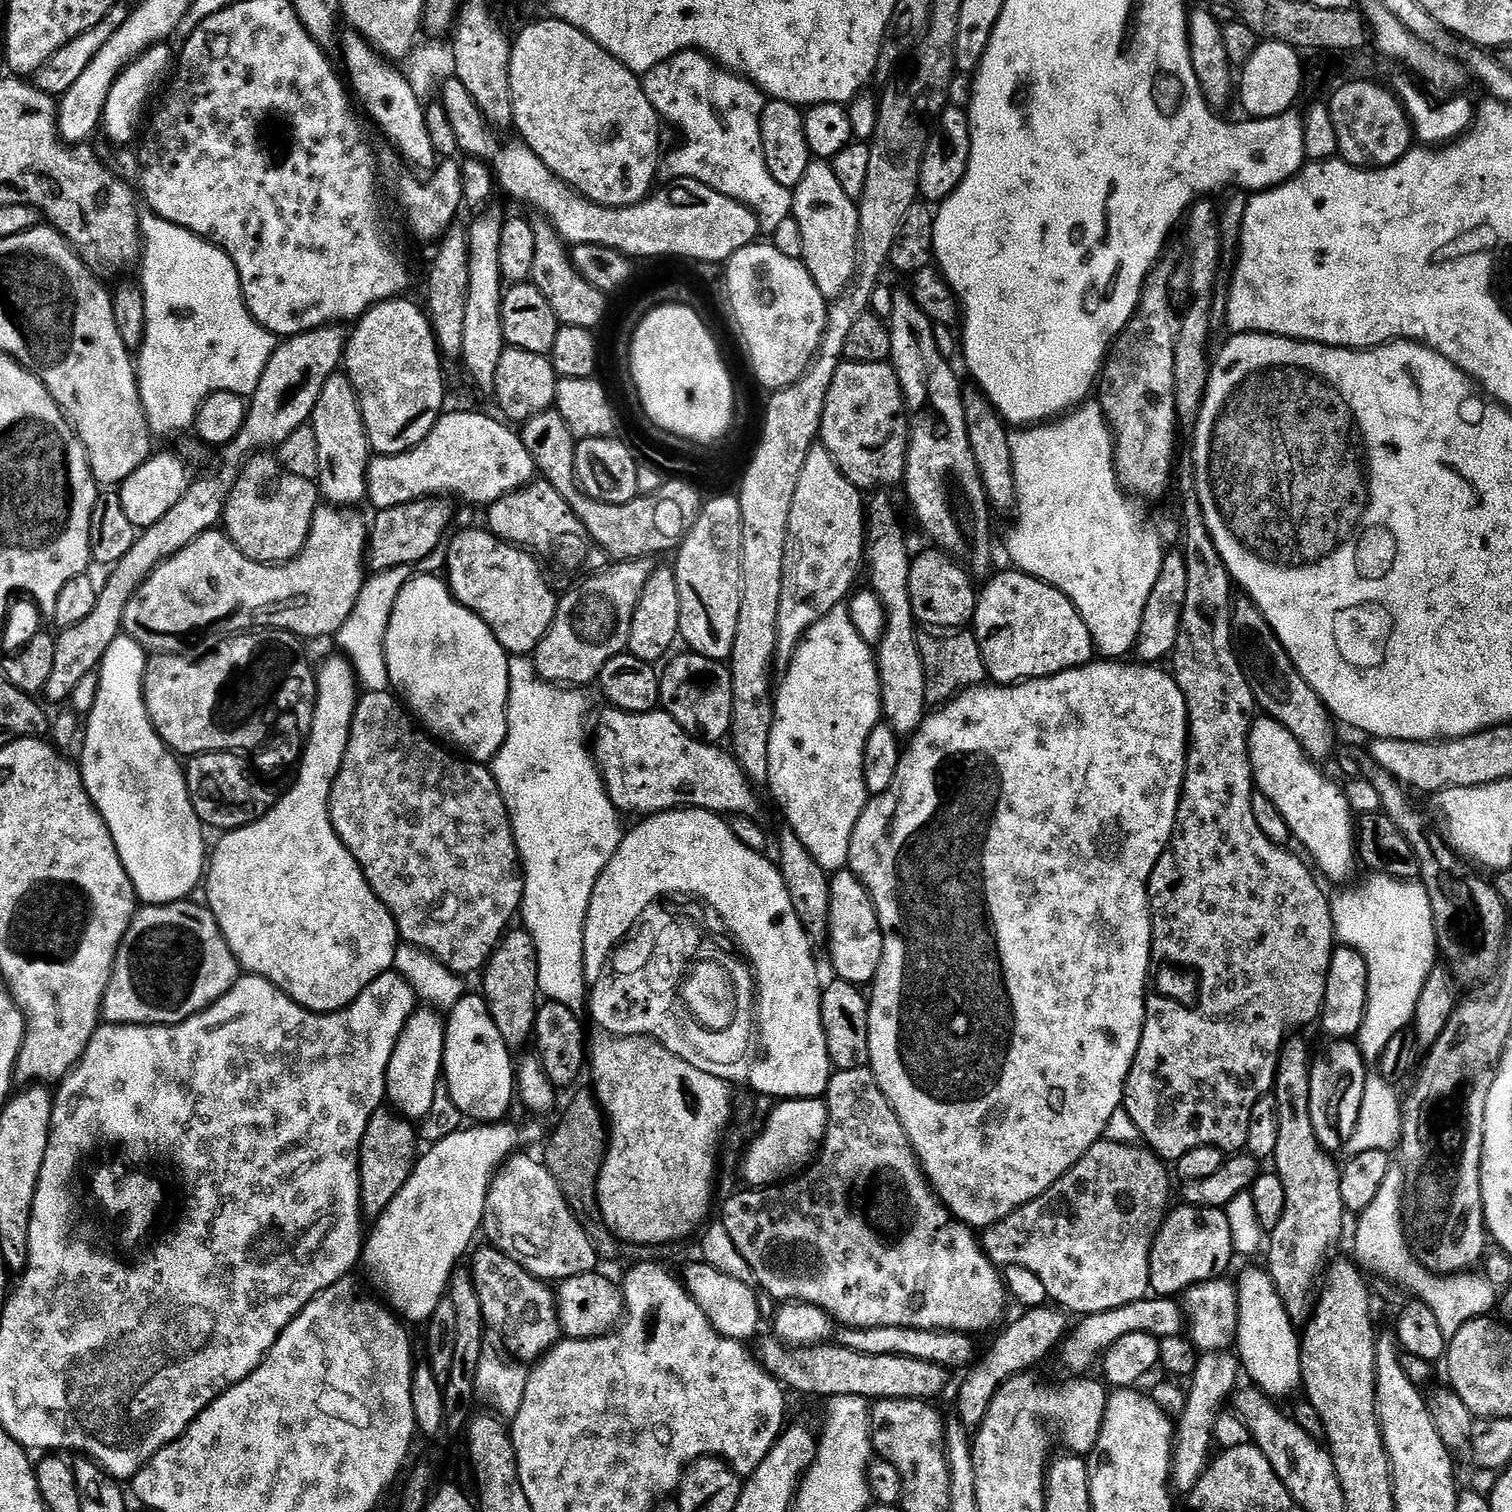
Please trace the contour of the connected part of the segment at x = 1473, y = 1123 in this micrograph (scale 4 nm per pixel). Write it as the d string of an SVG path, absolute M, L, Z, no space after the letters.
M1458 1076L1448 1078L1454 1080L1454 1088L1438 1098L1430 1098L1430 1104L1424 1110L1424 1124L1430 1138L1430 1152L1422 1170L1410 1178L1410 1172L1404 1172L1406 1199L1402 1209L1408 1233L1408 1243L1413 1255L1429 1269L1439 1274L1463 1273L1471 1269L1471 1264L1480 1260L1486 1241L1486 1225L1484 1209L1480 1202L1480 1178L1472 1180L1472 1174L1466 1172L1464 1160L1480 1160L1484 1149L1484 1107L1486 1100L1472 1100L1472 1092L1476 1088L1476 1076Z

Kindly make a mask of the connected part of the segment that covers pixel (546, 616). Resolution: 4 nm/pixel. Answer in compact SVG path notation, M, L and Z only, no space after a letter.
M468 528L460 532L448 544L448 576L446 583L453 596L488 623L504 651L512 656L528 656L548 635L552 620L556 617L557 593L552 593L546 577L540 573L541 565L533 553L500 540L493 532L480 528Z

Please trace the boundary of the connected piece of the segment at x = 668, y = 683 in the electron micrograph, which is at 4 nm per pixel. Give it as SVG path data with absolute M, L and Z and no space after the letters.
M684 650L681 656L675 656L663 665L665 668L660 672L659 707L670 713L678 726L682 726L682 730L686 730L690 736L719 745L720 739L723 736L725 739L732 730L734 696L731 692L729 665L691 650Z

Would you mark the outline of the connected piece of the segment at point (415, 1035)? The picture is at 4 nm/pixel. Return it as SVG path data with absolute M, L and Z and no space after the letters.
M431 1006L417 1007L412 1017L404 1023L388 1066L386 1100L407 1119L419 1120L424 1117L436 1100L436 1083L441 1083L444 1067L445 1027L445 1017Z

